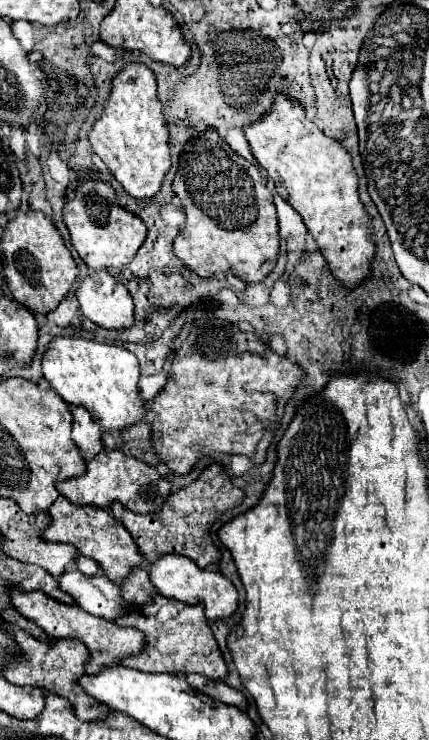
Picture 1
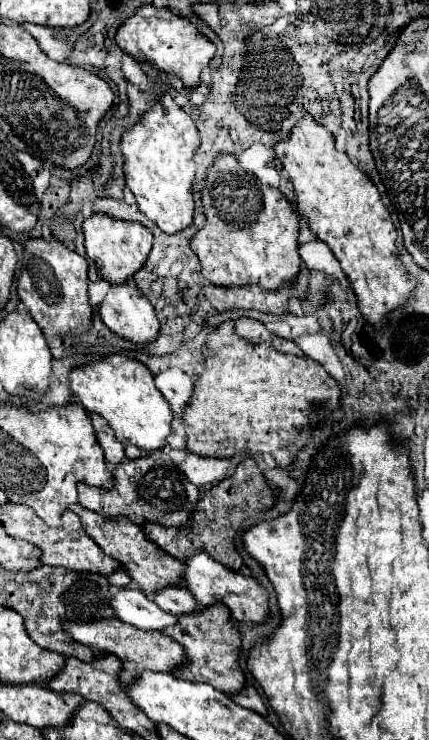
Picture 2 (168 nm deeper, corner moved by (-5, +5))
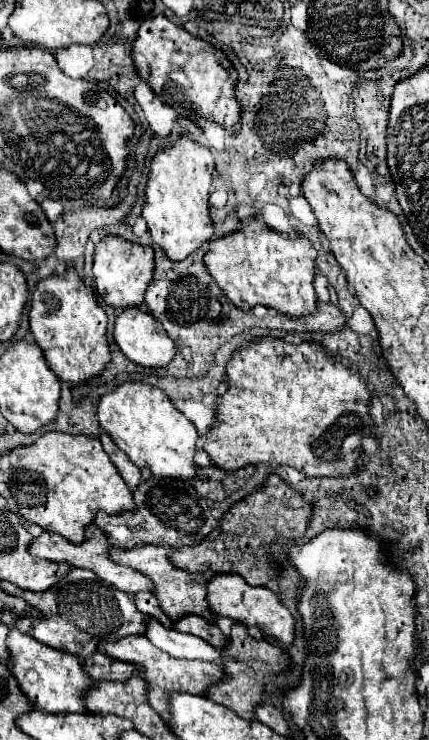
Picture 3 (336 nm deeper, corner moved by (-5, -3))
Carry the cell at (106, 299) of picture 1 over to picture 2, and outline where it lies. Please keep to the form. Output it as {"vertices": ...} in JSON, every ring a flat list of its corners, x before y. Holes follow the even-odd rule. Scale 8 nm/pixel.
{"vertices":[[131,283,111,285,105,301,99,305,101,321,119,337,147,345,157,339,161,323,149,299]]}

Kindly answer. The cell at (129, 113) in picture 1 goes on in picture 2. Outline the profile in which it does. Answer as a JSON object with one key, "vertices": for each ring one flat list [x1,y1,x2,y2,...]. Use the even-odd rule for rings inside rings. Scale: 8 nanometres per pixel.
{"vertices":[[163,95,157,105,143,115,141,123,123,135,121,147,125,155,127,185,137,197,141,213,169,235,175,235,193,223,193,155,199,145,199,131,191,115,187,115,171,95]]}

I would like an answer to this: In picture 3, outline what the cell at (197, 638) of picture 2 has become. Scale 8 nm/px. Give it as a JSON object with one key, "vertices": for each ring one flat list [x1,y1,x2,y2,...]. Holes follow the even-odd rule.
{"vertices":[[233,623,231,625,231,635,229,641,225,645,225,649,221,649,221,661,223,661,223,677,213,683,205,697,221,703,225,707,229,707,231,711,235,711,237,715,241,715,243,719,253,719,253,709,255,705,261,703,261,695,263,695,263,679,275,673,281,673,287,665,287,655,271,645,269,641,255,641,249,633,247,627,241,623]]}

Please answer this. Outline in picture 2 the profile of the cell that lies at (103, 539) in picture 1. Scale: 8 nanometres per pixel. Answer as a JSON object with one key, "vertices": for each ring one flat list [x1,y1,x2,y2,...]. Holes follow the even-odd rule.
{"vertices":[[73,505,71,511,81,517,83,527,89,533,89,537,107,555,111,555,121,565,125,565,127,575,133,579,135,587,145,593,145,597,153,599,153,593,157,593,157,589,161,589,161,585,181,585,181,569,185,569,185,563,171,557,171,555,167,555,161,547,157,547,151,539,147,539,141,525,137,525,137,523,129,521,129,519,121,519,121,521,105,519,105,517,97,515,97,513,81,507,81,505]]}

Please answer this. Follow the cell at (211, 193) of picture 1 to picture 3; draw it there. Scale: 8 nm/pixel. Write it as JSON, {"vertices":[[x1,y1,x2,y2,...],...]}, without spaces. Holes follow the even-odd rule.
{"vertices":[[253,215,247,225,241,225,235,233,209,241,203,263,219,289,239,309,249,311,253,305,265,305,291,317,303,317,315,311,317,297,311,285,315,257,317,251,307,237,297,235,289,239]]}

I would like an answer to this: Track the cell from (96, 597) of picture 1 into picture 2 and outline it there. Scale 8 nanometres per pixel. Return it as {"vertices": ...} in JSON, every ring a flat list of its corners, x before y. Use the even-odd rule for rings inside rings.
{"vertices":[[121,589,113,597,113,609,115,617,135,625,139,629,149,631,163,631,169,625,177,623,175,615,169,615,161,611,153,601,149,601,139,589]]}

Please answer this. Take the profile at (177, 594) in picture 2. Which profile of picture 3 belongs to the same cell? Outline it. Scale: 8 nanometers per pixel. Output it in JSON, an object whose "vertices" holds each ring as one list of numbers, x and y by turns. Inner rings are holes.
{"vertices":[[193,613,183,615,181,619,173,621,173,629,181,631,181,633,197,635,217,649,221,649,221,645,225,645,225,635,219,631,219,627,211,621,207,621,205,617,199,617,199,615,193,615]]}

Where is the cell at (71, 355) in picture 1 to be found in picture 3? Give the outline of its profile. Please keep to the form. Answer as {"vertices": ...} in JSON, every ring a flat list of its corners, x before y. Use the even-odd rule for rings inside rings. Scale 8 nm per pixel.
{"vertices":[[127,381,115,385,113,391,101,395,97,405,97,421,111,435,115,445,127,453,137,467,149,467,153,475,189,481,195,477,193,463,197,431,193,423,175,409,169,397,143,381]]}

